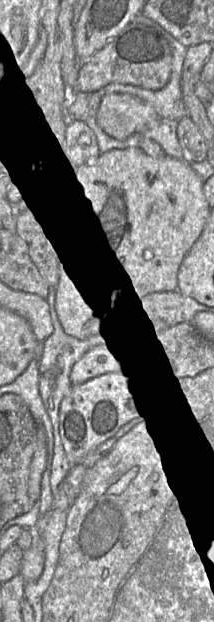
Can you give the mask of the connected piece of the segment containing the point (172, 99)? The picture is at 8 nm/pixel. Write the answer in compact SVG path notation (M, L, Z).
M172 40L172 69L167 84L159 90L150 90L143 87L112 82L105 85L103 93L127 93L149 102L157 111L161 119L179 121L188 115L188 111L182 103L182 91L180 87L182 64L187 48L177 40Z

